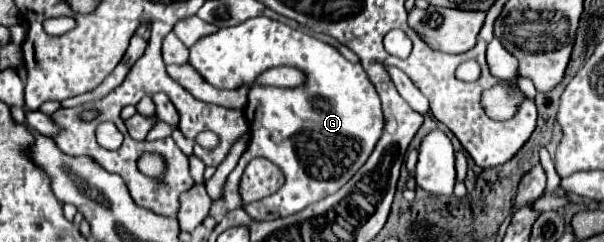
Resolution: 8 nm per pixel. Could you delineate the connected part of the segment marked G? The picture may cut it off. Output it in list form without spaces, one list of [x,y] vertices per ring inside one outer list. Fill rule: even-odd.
[[[255,16],[233,28],[221,28],[219,32],[201,38],[195,46],[191,46],[189,64],[203,76],[205,82],[209,82],[215,88],[235,90],[241,86],[249,86],[247,106],[243,110],[245,120],[249,124],[249,144],[247,144],[247,150],[243,152],[243,156],[239,158],[237,168],[227,178],[223,198],[219,202],[213,202],[213,206],[211,206],[209,214],[217,220],[221,220],[229,210],[243,206],[243,200],[239,194],[239,182],[241,182],[241,174],[243,174],[245,166],[249,164],[249,160],[263,156],[283,170],[287,184],[289,184],[289,198],[287,198],[287,202],[281,200],[283,192],[279,190],[277,194],[269,196],[269,206],[273,206],[273,210],[281,212],[281,216],[287,216],[287,214],[295,214],[295,212],[307,208],[309,204],[333,194],[335,190],[339,190],[365,164],[365,160],[371,156],[377,140],[381,138],[381,130],[383,130],[381,102],[379,102],[379,96],[377,96],[375,88],[371,86],[363,66],[351,64],[349,60],[345,60],[337,48],[333,48],[305,32],[299,32],[281,22],[275,22],[267,16]],[[277,66],[295,66],[295,68],[303,70],[307,74],[305,86],[277,88],[277,86],[255,84],[259,74],[263,74],[269,68],[277,68]]]

